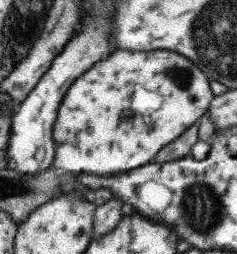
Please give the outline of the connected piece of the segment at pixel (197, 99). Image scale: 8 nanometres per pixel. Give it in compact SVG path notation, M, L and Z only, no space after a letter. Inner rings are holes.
M118 50L106 60L92 64L80 74L66 90L52 125L54 157L52 168L74 175L87 174L97 177L116 176L124 171L150 163L166 144L180 136L184 130L198 122L206 113L213 95L209 80L190 60L170 50L150 52L124 52Z

